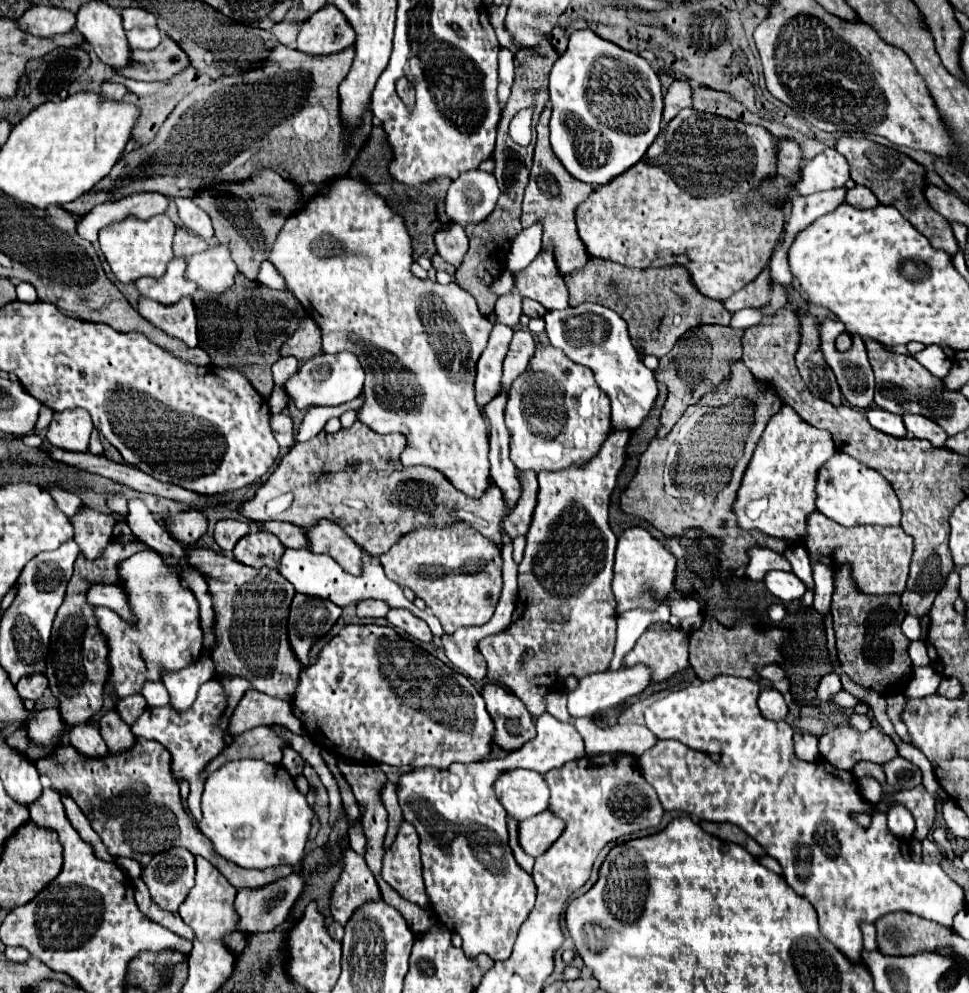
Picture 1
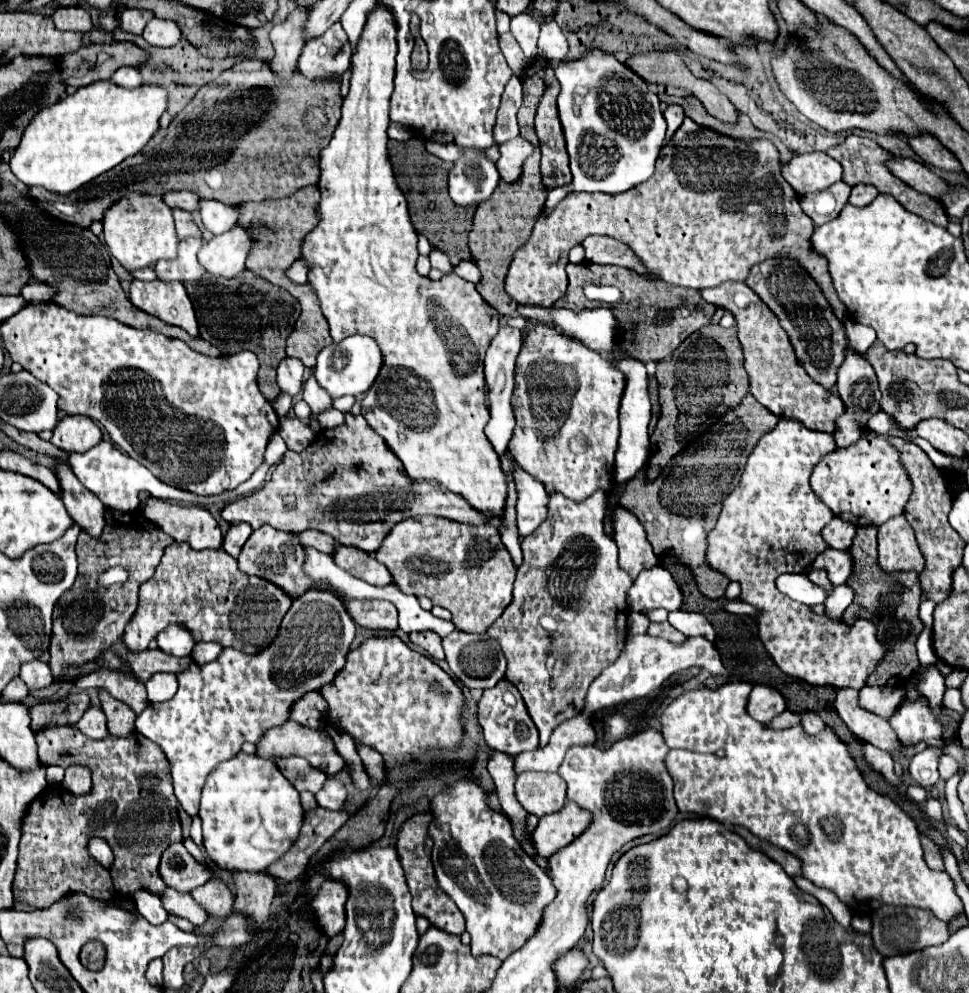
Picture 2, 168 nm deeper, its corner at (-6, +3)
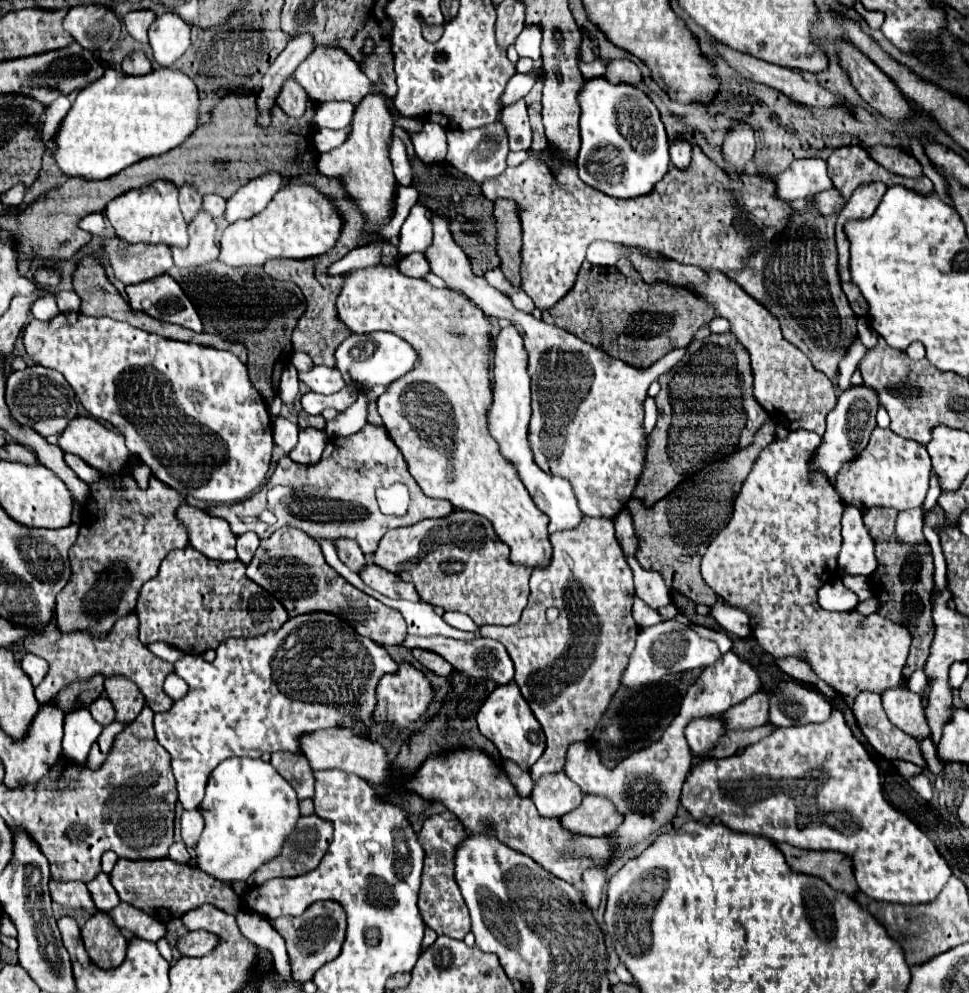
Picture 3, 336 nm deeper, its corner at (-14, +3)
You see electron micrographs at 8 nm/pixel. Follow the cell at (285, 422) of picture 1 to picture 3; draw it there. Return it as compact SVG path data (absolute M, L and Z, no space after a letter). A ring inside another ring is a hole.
M316 428L300 430L298 444L288 456L298 464L316 464L322 458L326 442L328 442L328 436L322 430L316 430Z

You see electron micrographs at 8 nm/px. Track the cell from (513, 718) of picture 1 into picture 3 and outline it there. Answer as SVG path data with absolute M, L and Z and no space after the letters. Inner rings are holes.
M508 682L504 686L498 686L488 696L486 704L482 704L476 720L478 720L480 732L494 742L500 756L504 760L518 764L522 770L528 772L534 766L534 762L542 756L544 746L546 746L544 736L542 736L542 728L540 728L538 720L534 720L534 714L530 712L530 706L522 698L516 682Z

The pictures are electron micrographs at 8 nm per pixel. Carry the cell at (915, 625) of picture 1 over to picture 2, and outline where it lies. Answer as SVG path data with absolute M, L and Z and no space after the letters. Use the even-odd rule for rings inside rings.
M924 600L924 602L920 604L920 620L922 620L922 624L928 626L928 628L932 628L932 610L934 610L935 606L936 604L930 602L930 600Z

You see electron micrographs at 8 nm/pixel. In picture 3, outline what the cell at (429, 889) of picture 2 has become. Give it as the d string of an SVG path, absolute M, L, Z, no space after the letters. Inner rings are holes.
M442 812L442 814L430 816L424 822L418 838L422 848L426 850L422 888L418 898L418 908L422 912L422 918L426 920L426 926L432 928L436 934L462 940L470 932L470 914L462 900L462 894L458 892L458 884L454 880L454 852L458 844L462 844L462 840L468 838L468 832L452 812Z

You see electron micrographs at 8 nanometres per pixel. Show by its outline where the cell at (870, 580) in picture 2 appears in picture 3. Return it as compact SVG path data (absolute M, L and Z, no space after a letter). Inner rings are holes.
M868 508L864 512L864 522L870 528L872 538L876 540L878 570L870 580L874 582L874 596L882 600L878 614L896 624L906 626L912 634L912 650L908 656L908 664L904 668L904 674L910 676L914 670L926 666L926 658L930 654L930 644L934 638L932 604L930 604L930 596L934 590L934 564L930 548L926 544L920 546L898 544L898 538L894 536L896 516L898 512L894 508Z

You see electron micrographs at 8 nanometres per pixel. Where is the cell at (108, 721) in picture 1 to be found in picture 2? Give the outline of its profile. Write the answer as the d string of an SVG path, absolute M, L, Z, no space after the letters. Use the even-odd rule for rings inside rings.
M106 690L100 692L100 702L102 702L102 710L108 718L108 732L112 736L130 736L134 734L134 720L136 714L130 710L130 706L126 706L124 702L112 698Z

